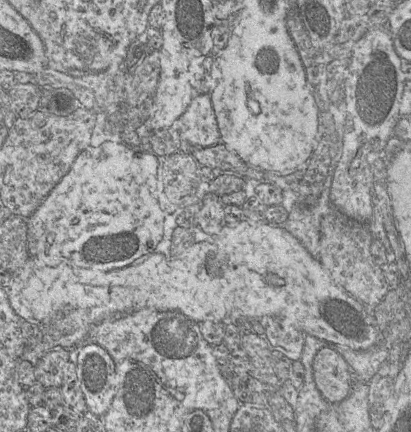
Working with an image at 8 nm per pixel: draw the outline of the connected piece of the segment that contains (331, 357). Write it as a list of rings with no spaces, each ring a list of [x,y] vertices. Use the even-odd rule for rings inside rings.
[[[321,348],[313,360],[314,381],[322,397],[329,403],[339,403],[350,393],[351,370],[337,351]]]

